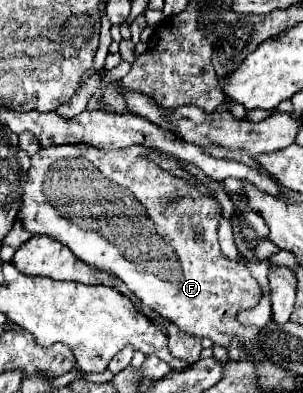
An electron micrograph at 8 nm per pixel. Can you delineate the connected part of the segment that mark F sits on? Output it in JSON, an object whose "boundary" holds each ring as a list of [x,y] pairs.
{"boundary":[[[50,145],[50,147],[42,147],[36,155],[32,155],[30,159],[30,171],[28,171],[28,181],[22,193],[22,205],[20,211],[16,215],[16,221],[22,223],[22,227],[32,233],[32,235],[48,235],[58,239],[60,243],[64,243],[80,261],[88,263],[90,267],[96,267],[100,271],[108,271],[116,277],[120,277],[126,287],[150,309],[154,309],[156,313],[160,313],[164,319],[172,321],[174,325],[180,327],[180,331],[192,335],[192,337],[208,337],[212,339],[216,345],[228,347],[232,335],[240,335],[242,339],[248,339],[248,343],[252,339],[256,339],[256,331],[258,327],[244,327],[236,321],[236,313],[240,309],[250,309],[254,307],[260,297],[262,297],[262,289],[258,285],[258,281],[248,273],[246,265],[240,261],[232,261],[228,257],[222,255],[220,245],[218,245],[218,225],[222,219],[222,205],[216,197],[206,197],[202,195],[194,185],[186,183],[184,179],[174,177],[170,171],[164,171],[162,167],[158,167],[156,163],[148,161],[146,157],[148,149],[140,147],[140,145],[132,145],[132,147],[124,147],[124,149],[102,149],[102,147],[86,147],[82,149],[80,145]]]}

